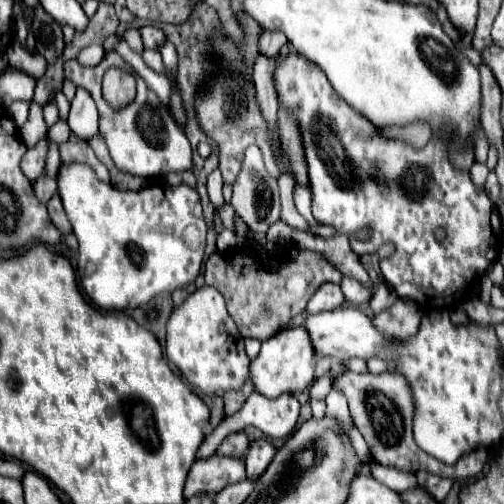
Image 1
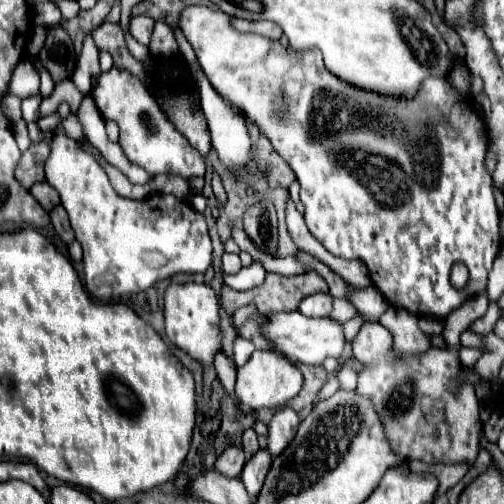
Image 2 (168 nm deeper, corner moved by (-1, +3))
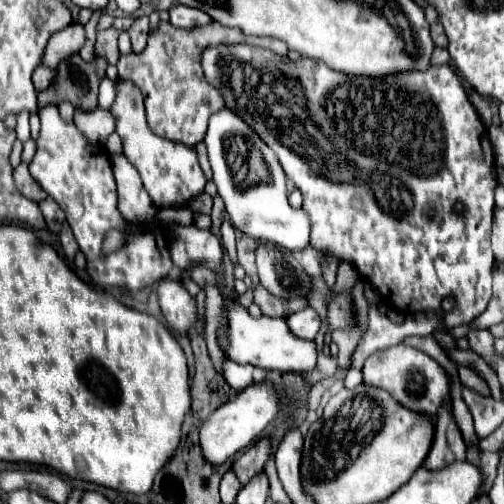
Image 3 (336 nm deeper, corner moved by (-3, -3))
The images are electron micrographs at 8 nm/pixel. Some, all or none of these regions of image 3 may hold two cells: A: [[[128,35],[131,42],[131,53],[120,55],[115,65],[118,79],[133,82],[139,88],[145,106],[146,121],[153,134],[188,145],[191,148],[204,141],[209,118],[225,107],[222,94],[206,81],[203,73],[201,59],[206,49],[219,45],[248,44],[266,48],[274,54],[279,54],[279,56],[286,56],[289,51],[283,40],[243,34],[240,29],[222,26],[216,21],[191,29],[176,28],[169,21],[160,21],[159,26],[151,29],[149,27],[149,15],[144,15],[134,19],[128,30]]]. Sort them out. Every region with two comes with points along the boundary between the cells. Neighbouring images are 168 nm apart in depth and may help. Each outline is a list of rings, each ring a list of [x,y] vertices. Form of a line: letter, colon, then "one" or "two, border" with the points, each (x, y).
A: two, border (150, 28), (147, 32), (147, 40), (143, 49), (131, 53)

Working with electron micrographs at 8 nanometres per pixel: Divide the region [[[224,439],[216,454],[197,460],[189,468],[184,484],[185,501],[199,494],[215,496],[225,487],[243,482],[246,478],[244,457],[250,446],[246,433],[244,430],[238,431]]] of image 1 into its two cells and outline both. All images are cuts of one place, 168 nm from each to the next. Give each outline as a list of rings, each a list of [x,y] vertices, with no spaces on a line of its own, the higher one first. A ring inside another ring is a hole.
[[[244,430],[227,435],[218,447],[216,454],[223,458],[234,458],[244,460],[249,449],[250,441]]]
[[[214,454],[208,459],[197,460],[189,468],[183,498],[186,501],[199,494],[215,496],[225,487],[243,482],[244,478],[246,478],[244,460],[223,458]]]

